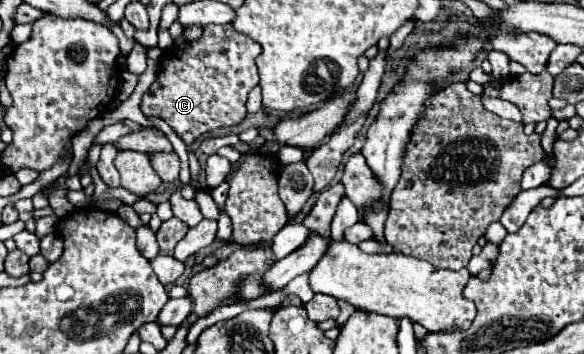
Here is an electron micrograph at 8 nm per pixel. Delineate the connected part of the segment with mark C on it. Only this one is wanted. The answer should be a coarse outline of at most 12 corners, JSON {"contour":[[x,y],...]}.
{"contour":[[233,25],[173,45],[141,101],[177,135],[243,121],[261,45]]}

